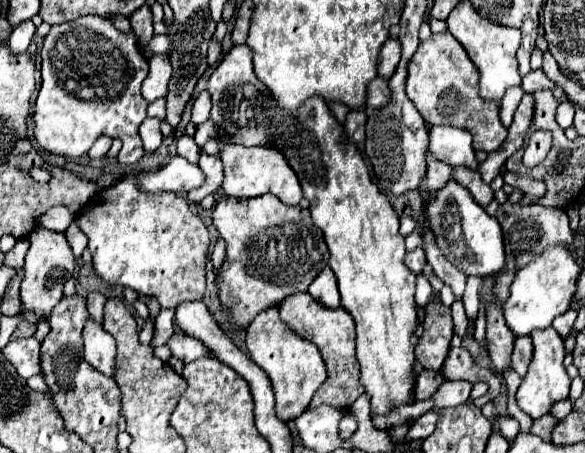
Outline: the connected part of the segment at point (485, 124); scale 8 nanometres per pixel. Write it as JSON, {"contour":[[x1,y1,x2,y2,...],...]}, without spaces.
{"contour":[[450,32,432,34,426,42,420,42,416,54,408,64,408,82,406,94,422,114,426,124,436,126,456,126,472,134,474,150,494,152,502,146,508,136,508,130,500,122,500,104,490,104,478,96,478,68,470,64,466,50]]}

